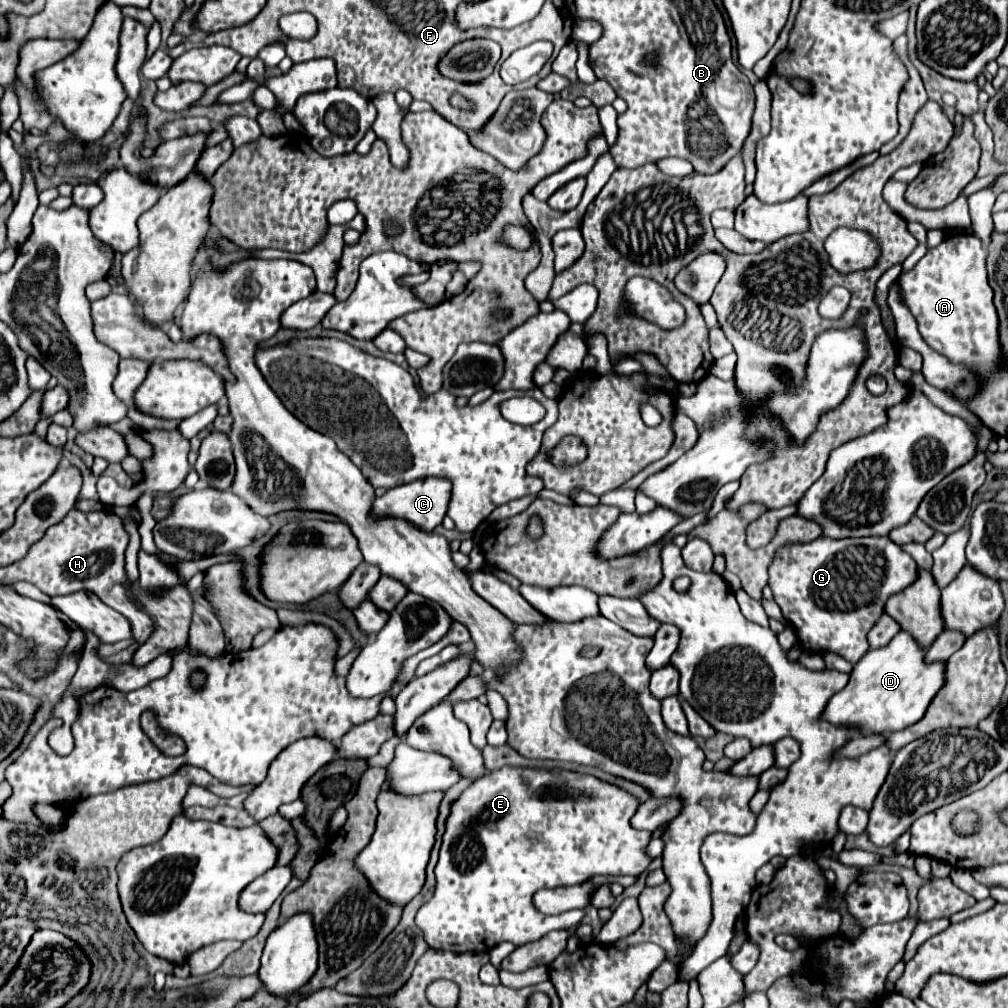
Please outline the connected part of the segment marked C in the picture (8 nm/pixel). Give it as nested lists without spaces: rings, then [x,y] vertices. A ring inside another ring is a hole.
[[[439,478],[417,480],[417,482],[411,482],[411,484],[391,488],[383,496],[375,498],[375,502],[371,506],[371,514],[373,514],[373,518],[401,518],[401,520],[411,522],[419,530],[431,532],[435,526],[439,526],[443,522],[449,496],[451,496],[449,480],[439,480]]]

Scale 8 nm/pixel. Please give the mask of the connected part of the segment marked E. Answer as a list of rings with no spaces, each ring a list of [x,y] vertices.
[[[505,766],[473,782],[451,804],[439,862],[435,866],[435,894],[419,908],[415,916],[415,924],[421,928],[425,942],[437,950],[487,952],[491,944],[513,942],[515,946],[521,946],[539,940],[553,930],[569,930],[583,919],[583,910],[546,916],[533,908],[531,896],[541,888],[583,884],[595,874],[641,874],[651,862],[651,858],[645,854],[651,832],[633,830],[629,826],[629,818],[635,814],[635,810],[637,800],[627,792],[597,780],[595,776],[567,770]]]

